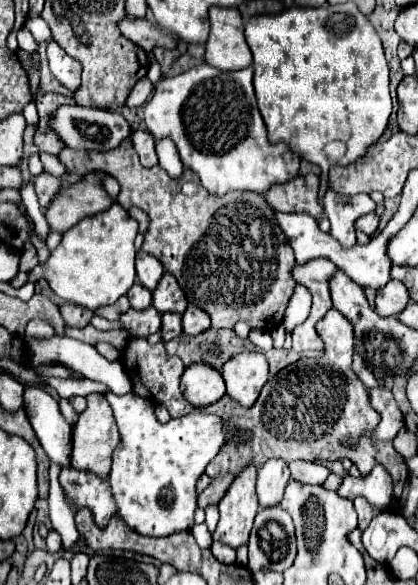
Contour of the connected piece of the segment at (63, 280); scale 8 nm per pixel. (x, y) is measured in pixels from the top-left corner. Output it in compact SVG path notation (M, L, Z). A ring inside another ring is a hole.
M112 203L106 211L90 215L70 227L60 245L50 253L46 265L37 265L28 272L29 282L48 279L50 289L76 305L84 305L96 311L102 305L114 303L118 297L126 295L136 283L134 271L134 237L138 233L138 221L128 215L120 203Z

